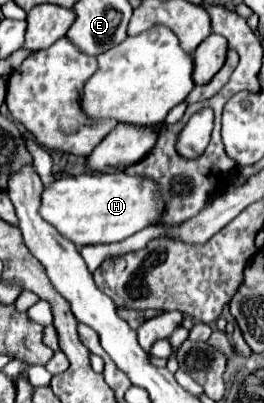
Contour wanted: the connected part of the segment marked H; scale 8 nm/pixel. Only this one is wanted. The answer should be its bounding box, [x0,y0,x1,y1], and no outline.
[40,174,164,248]

